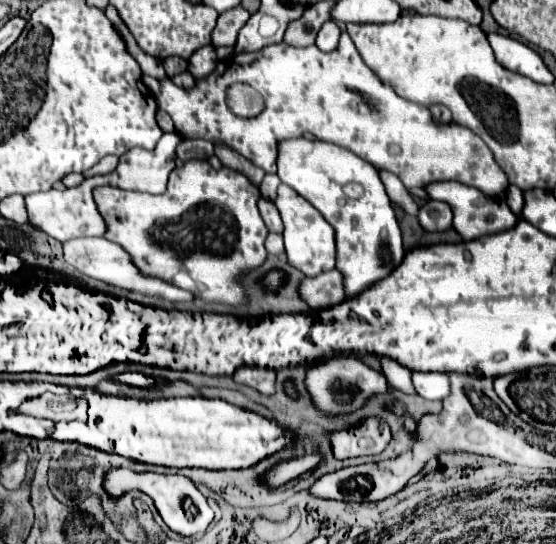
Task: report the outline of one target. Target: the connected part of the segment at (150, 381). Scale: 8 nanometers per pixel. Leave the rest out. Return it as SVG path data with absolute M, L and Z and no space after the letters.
M125 372L125 374L119 374L119 376L113 376L113 380L121 380L125 384L137 384L137 386L143 386L143 388L149 388L149 386L155 386L157 382L161 382L161 380L153 378L153 376L145 376L145 374L139 374L139 372Z

